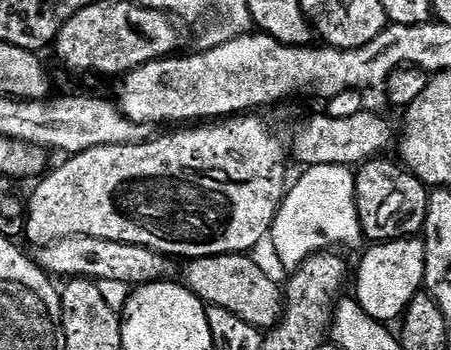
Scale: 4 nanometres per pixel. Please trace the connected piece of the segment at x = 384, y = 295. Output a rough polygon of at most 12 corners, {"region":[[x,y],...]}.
{"region":[[419,239],[375,243],[353,277],[373,320],[398,322],[428,280]]}

